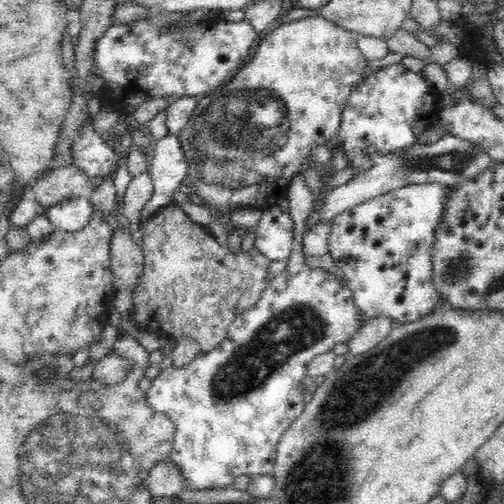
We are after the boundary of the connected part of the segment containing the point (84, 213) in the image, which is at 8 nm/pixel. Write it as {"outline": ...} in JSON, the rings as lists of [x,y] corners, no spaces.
{"outline":[[[83,195],[54,204],[46,215],[61,232],[74,233],[90,223],[92,205],[88,195]]]}

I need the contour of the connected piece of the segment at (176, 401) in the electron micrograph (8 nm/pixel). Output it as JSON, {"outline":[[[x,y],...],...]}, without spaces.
{"outline":[[[296,173],[290,178],[288,188],[286,188],[286,199],[289,207],[288,213],[294,222],[294,244],[292,244],[292,254],[287,259],[285,269],[275,276],[273,281],[270,281],[270,286],[264,292],[264,296],[260,298],[260,302],[256,302],[256,305],[252,305],[232,321],[232,324],[228,327],[226,338],[219,346],[208,352],[201,350],[197,358],[192,360],[186,367],[174,367],[167,362],[158,376],[153,378],[151,387],[147,390],[147,399],[150,406],[158,412],[165,412],[176,423],[176,432],[169,458],[170,462],[180,469],[180,473],[184,477],[184,483],[186,483],[186,486],[184,486],[186,489],[194,491],[225,489],[226,487],[232,487],[238,476],[255,477],[261,474],[271,474],[276,462],[277,444],[288,426],[294,422],[299,414],[302,414],[305,409],[304,404],[306,404],[304,400],[308,400],[310,396],[302,385],[302,380],[306,378],[308,373],[308,364],[322,352],[332,350],[336,344],[347,343],[366,322],[366,319],[364,319],[366,318],[365,312],[361,312],[356,306],[354,295],[352,295],[352,291],[346,286],[345,282],[336,278],[332,273],[322,270],[322,268],[308,268],[304,263],[303,237],[311,225],[310,213],[313,210],[314,194],[312,194],[301,173]]]}

